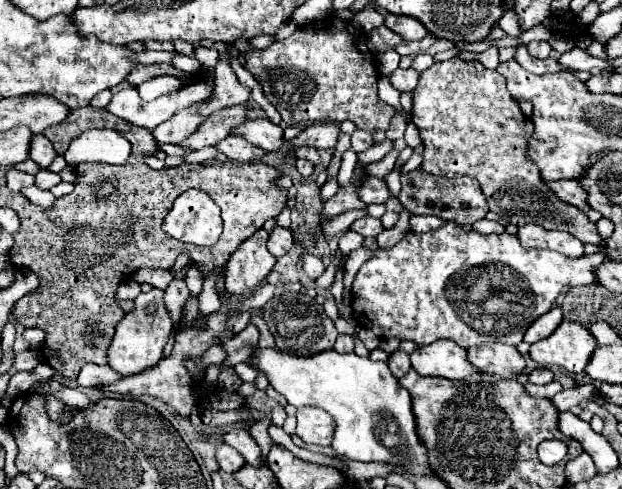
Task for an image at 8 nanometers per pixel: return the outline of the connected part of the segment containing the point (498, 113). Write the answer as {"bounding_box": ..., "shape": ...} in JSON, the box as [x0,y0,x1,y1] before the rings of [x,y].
{"bounding_box":[411,57,603,245],"shape":[[[453,57],[443,63],[433,63],[429,69],[425,69],[419,77],[419,83],[413,91],[413,107],[411,107],[411,119],[417,125],[423,141],[423,165],[421,169],[431,173],[431,175],[443,175],[443,177],[463,177],[471,175],[479,181],[489,209],[497,213],[503,221],[513,223],[517,227],[525,223],[535,223],[541,225],[543,229],[555,229],[555,231],[565,231],[577,237],[583,243],[599,245],[603,237],[597,231],[597,225],[589,221],[589,217],[561,201],[551,187],[541,179],[539,169],[533,161],[527,157],[527,139],[529,133],[533,133],[533,123],[523,115],[519,109],[519,103],[513,101],[505,87],[505,77],[499,75],[497,71],[491,71],[483,67],[481,61],[465,61],[461,57]]]}

